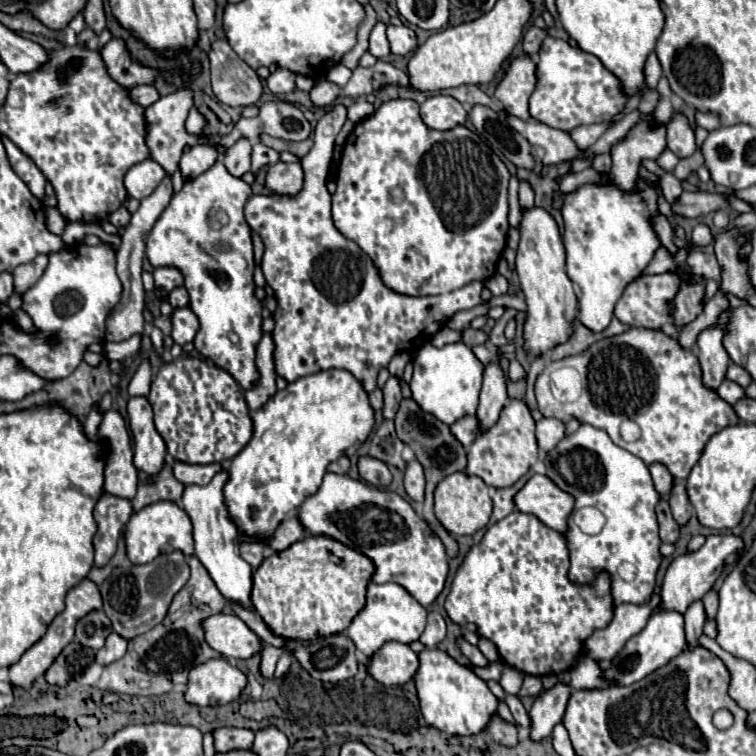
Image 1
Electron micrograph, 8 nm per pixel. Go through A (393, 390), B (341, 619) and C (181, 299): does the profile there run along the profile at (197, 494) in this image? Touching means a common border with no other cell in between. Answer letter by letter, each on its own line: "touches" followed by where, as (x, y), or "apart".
A: apart
B: touches (251, 591)
C: apart

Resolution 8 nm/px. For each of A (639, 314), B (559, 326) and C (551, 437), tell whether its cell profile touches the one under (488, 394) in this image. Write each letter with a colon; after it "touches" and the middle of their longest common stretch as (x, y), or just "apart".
A: apart
B: apart
C: apart

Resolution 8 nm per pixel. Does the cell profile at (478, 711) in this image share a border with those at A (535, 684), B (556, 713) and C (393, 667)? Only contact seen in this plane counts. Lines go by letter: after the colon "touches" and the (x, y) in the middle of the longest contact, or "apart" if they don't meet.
A: apart
B: apart
C: touches (418, 667)

